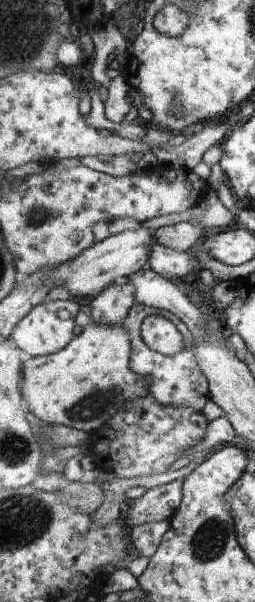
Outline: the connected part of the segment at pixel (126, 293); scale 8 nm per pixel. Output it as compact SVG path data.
M129 278L113 283L98 297L88 302L91 318L95 323L123 324L136 301L136 288Z

